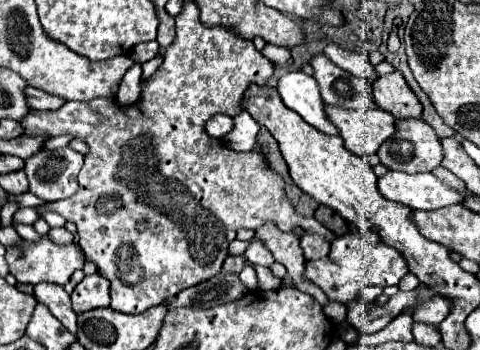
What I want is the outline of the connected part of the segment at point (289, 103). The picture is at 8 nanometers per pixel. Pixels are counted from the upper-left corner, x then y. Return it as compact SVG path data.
M302 71L288 73L280 79L278 93L282 95L284 105L296 111L308 125L324 135L338 135L338 129L332 125L332 121L328 121L328 115L324 113L324 103L314 77Z

